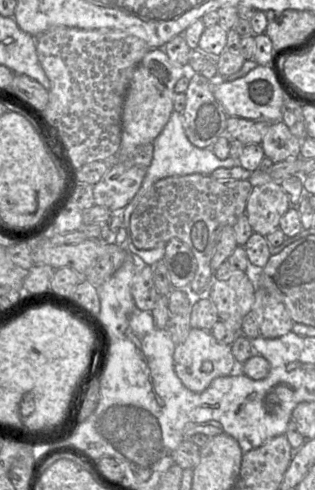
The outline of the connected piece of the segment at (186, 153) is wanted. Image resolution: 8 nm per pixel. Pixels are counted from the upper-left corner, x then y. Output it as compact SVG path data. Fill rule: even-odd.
M173 111L169 121L164 126L160 134L154 139L153 157L150 165L146 169L145 177L142 181L136 196L144 196L157 181L172 176L185 176L190 174L211 175L218 168L233 168L240 166L239 159L228 157L221 160L216 157L211 148L198 148L188 139L185 129L183 112Z

